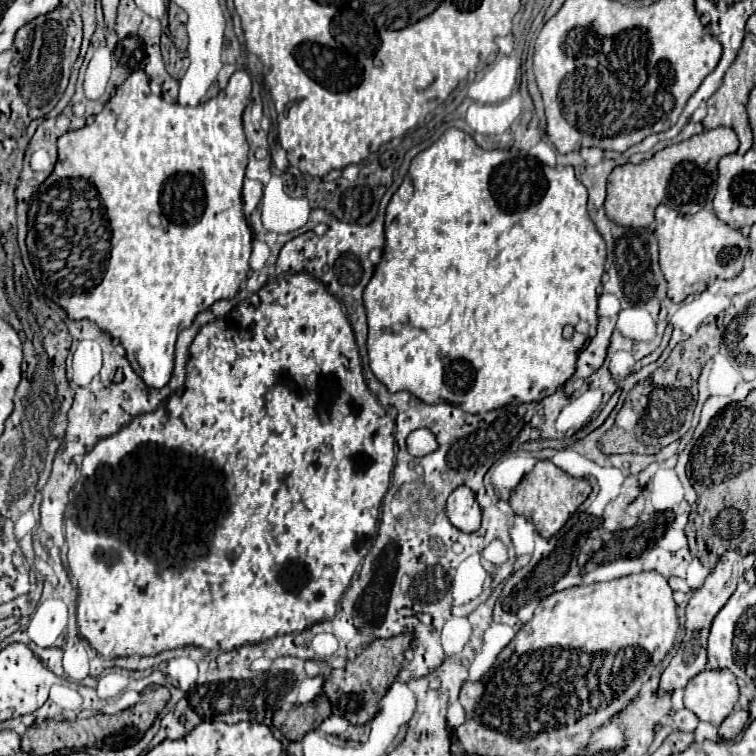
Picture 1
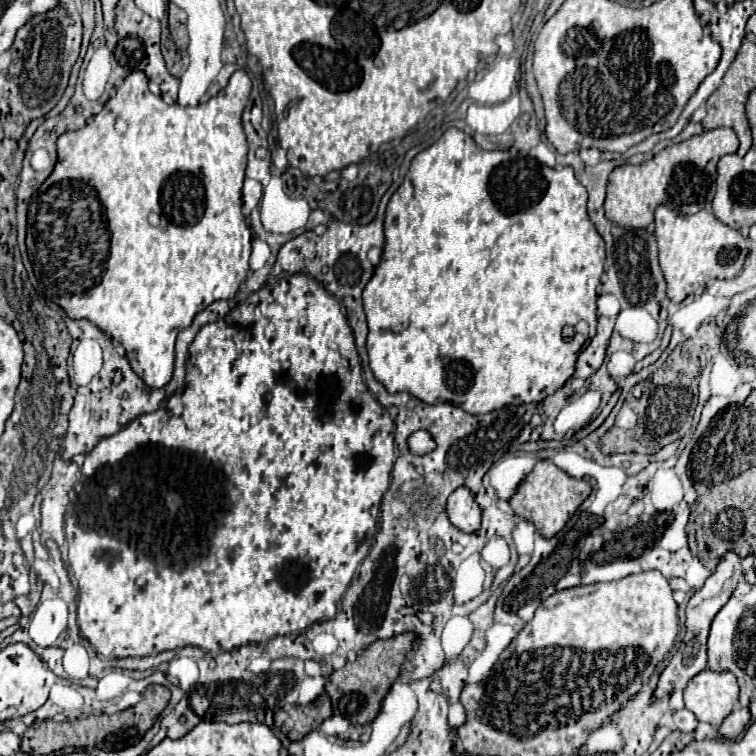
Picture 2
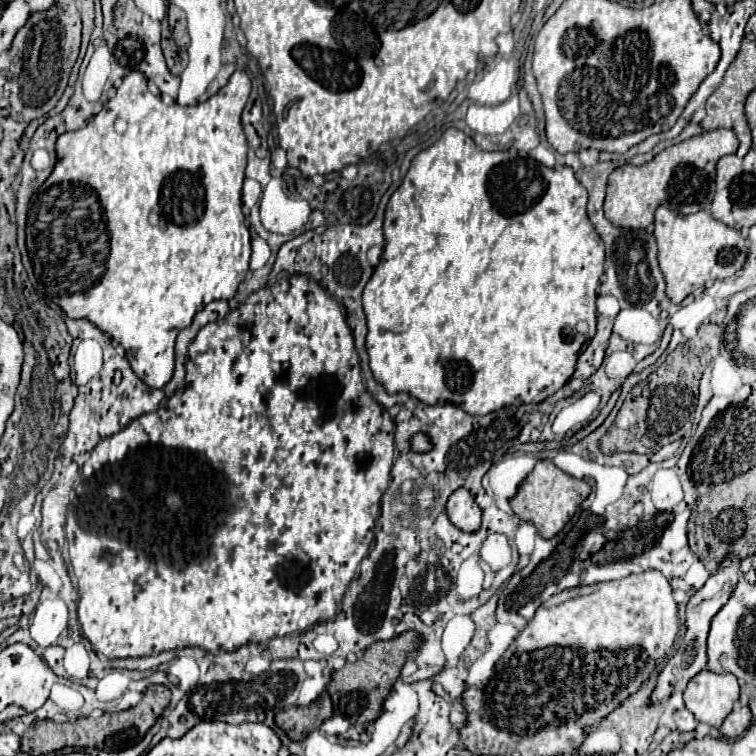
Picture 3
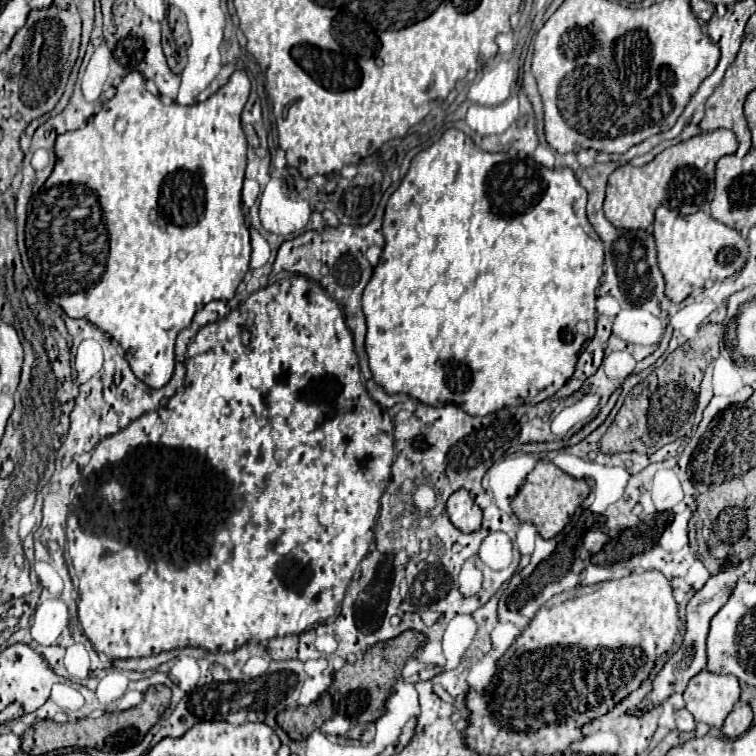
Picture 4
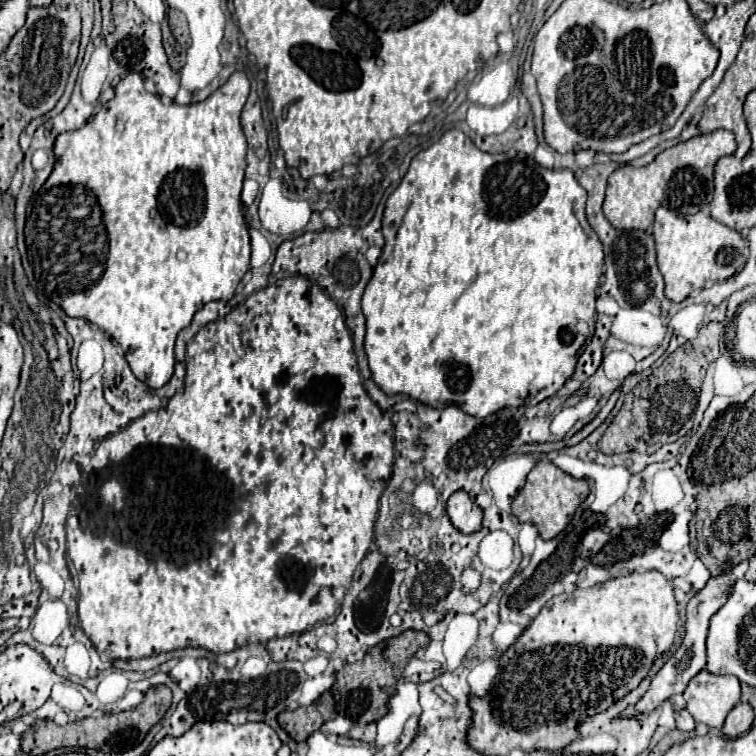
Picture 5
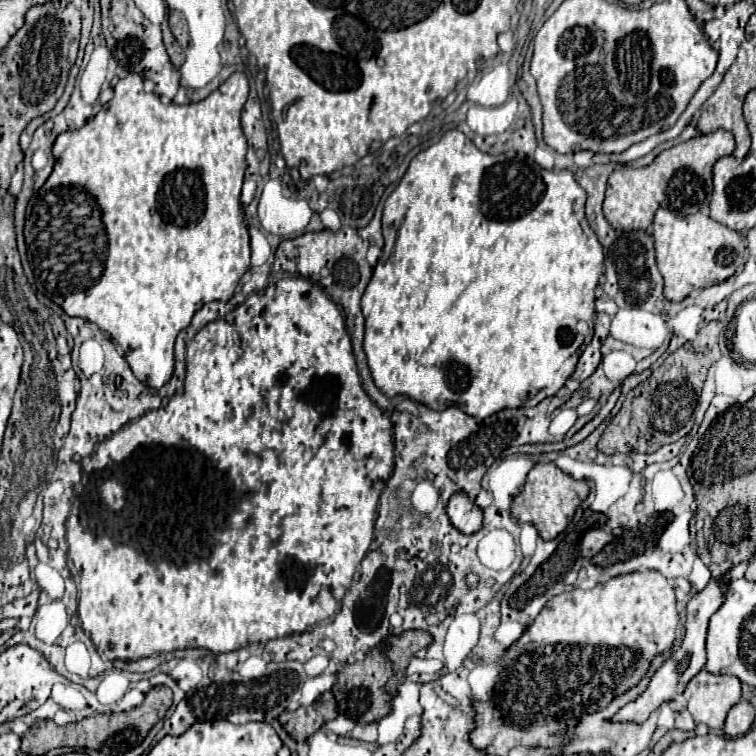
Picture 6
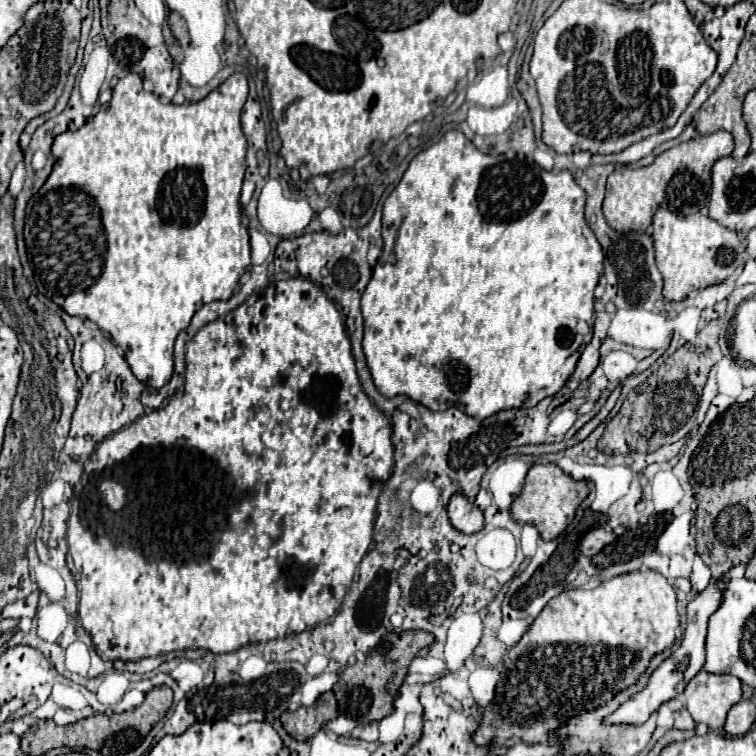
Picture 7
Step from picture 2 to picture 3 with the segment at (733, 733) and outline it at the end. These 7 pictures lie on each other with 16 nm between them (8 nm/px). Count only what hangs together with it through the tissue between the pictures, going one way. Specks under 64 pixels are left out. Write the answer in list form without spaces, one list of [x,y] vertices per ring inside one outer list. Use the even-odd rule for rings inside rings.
[[[736,706],[724,720],[724,724],[720,726],[720,734],[724,738],[738,738],[750,724],[752,720],[752,714],[750,714],[750,708],[744,708],[744,706]]]

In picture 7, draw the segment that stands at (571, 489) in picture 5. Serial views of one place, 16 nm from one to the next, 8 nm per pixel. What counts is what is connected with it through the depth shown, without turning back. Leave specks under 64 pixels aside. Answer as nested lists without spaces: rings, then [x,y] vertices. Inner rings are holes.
[[[534,464],[526,476],[522,492],[512,502],[512,516],[520,524],[534,524],[544,540],[554,540],[572,522],[576,508],[588,496],[588,484],[564,474],[556,464]]]

